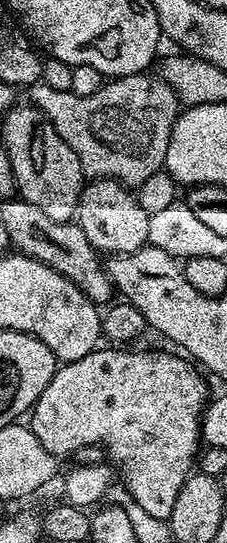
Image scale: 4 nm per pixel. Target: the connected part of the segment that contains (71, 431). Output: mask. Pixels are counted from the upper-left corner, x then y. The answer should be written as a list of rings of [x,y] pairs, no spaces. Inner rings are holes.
[[[99,347],[84,355],[84,359],[67,361],[55,368],[54,378],[48,387],[44,387],[29,414],[28,428],[44,448],[55,455],[74,455],[81,445],[102,446],[117,472],[122,472],[121,484],[130,492],[132,499],[144,507],[148,515],[168,519],[182,484],[195,468],[203,444],[202,414],[208,404],[207,378],[177,352],[149,353],[146,349],[134,349],[138,347],[106,348],[110,349]]]

